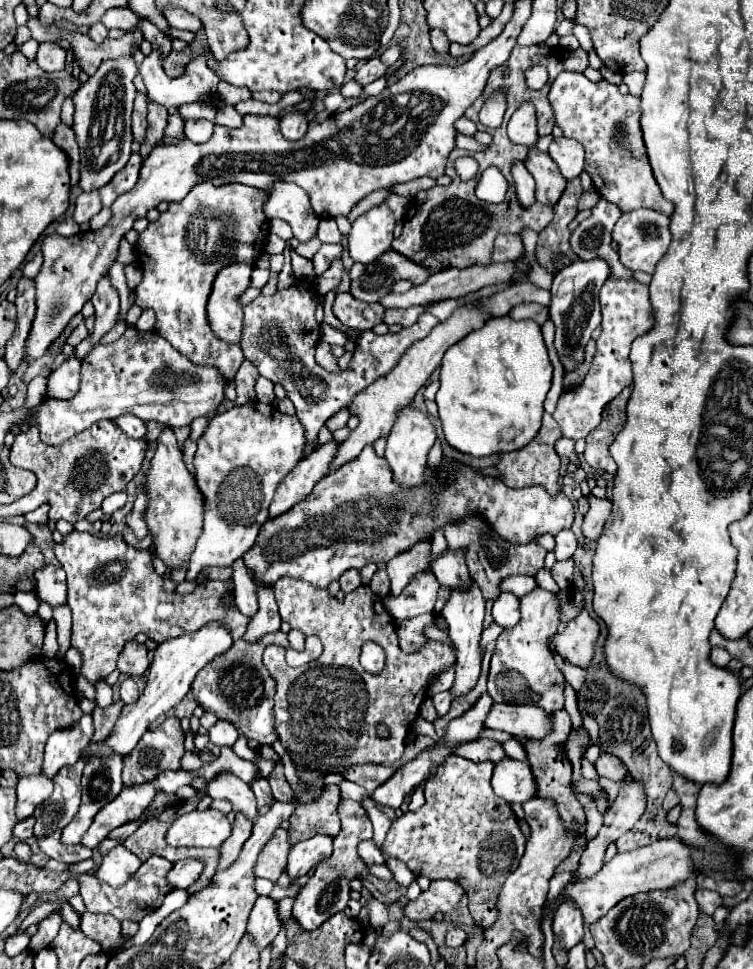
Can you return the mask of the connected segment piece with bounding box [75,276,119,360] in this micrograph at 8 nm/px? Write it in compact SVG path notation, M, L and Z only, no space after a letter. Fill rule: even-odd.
M103 276L99 280L97 290L95 290L91 302L95 306L95 328L81 344L75 346L75 358L77 360L85 358L85 354L89 352L89 346L93 346L93 342L101 340L101 336L105 332L109 332L115 326L115 322L117 322L117 316L119 316L119 296L117 296L117 290L111 286L109 276Z

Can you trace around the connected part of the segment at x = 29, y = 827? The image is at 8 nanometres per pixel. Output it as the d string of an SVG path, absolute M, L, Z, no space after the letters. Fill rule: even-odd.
M31 816L31 818L27 818L25 822L19 822L19 824L15 826L13 836L19 838L19 840L27 840L27 838L33 836L33 826L35 826L35 818Z

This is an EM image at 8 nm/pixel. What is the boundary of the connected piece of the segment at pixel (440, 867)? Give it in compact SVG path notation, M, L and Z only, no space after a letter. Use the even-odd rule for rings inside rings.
M459 760L459 792L447 792L457 784L457 780L451 780L457 768L431 778L425 784L425 804L415 812L399 816L381 846L385 862L389 858L405 862L415 878L427 876L431 880L447 878L459 882L469 898L469 912L481 928L495 922L495 898L505 878L517 868L527 842L509 804L493 792L491 772L493 762L469 764Z

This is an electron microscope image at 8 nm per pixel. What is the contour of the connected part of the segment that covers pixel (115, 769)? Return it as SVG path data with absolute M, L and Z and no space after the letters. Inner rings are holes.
M101 758L101 762L89 762L85 766L81 780L83 800L75 818L61 830L61 844L79 844L81 834L91 826L97 810L121 792L121 766L121 758Z

